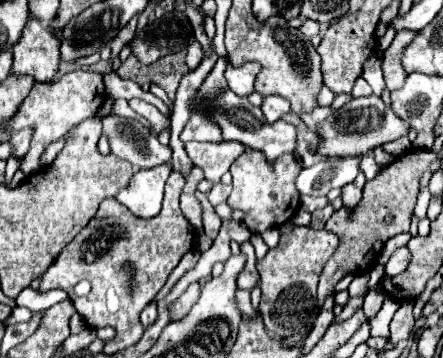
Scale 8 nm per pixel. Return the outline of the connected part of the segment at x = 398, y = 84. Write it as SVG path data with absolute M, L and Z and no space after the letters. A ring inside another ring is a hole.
M398 32L396 38L392 40L392 44L384 50L384 60L382 60L382 74L386 80L386 88L398 90L404 86L406 74L400 68L400 52L404 50L404 44L408 44L416 34L414 32Z

